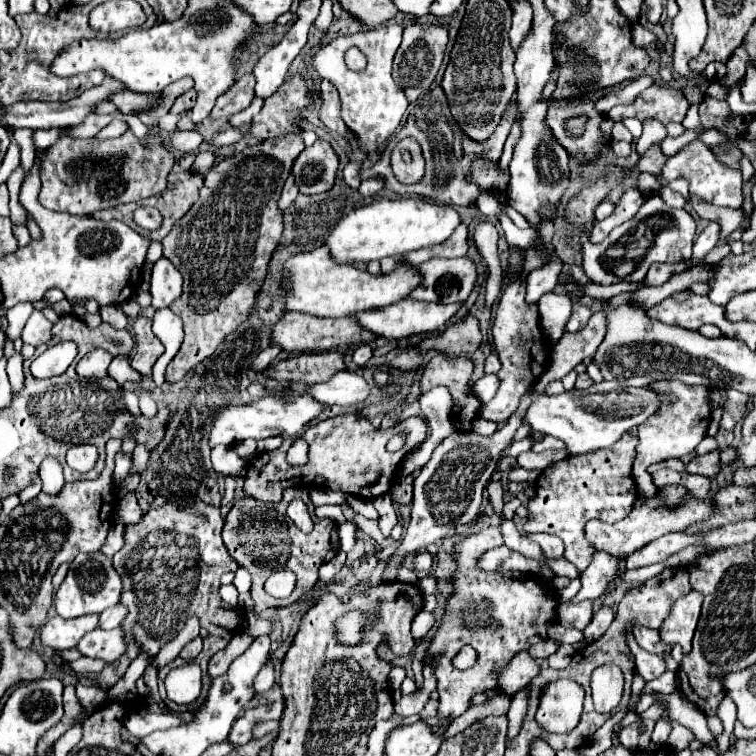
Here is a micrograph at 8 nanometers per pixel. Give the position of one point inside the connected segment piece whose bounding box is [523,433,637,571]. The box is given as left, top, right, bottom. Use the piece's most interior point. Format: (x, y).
(597, 485)

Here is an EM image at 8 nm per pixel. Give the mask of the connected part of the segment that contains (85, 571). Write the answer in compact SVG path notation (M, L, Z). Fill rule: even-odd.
M101 551L95 553L79 553L75 561L69 565L67 577L55 593L55 609L63 619L75 619L87 613L101 613L111 605L121 601L123 581L113 567L113 561L103 557Z

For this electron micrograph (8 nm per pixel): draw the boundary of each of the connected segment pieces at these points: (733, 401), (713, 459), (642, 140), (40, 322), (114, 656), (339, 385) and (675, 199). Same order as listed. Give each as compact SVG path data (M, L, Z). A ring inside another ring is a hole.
M729 389L727 395L729 395L729 399L727 399L725 409L723 409L721 427L727 429L727 431L733 431L735 423L743 419L743 413L745 413L745 409L747 409L749 397L743 395L743 393L739 393L739 391L735 391L735 389Z
M713 451L713 453L707 453L707 455L701 455L701 457L695 457L689 461L687 465L687 473L697 473L697 475L705 475L705 477L715 477L719 471L721 471L721 459L719 459L719 453Z
M645 121L645 125L643 125L643 135L637 139L637 145L635 145L635 149L637 149L637 153L639 153L639 157L651 147L651 145L655 145L655 143L661 143L663 139L667 137L667 133L665 133L665 127L659 123L659 121Z
M33 311L23 327L21 339L23 343L31 343L33 347L47 343L51 339L51 321L47 321L41 311Z
M95 629L79 641L77 649L85 657L117 661L119 657L123 657L127 653L127 641L125 641L125 635L121 629L111 629L111 631Z
M339 371L329 381L311 385L307 393L317 401L323 401L323 405L327 407L355 405L355 403L363 403L367 395L371 395L371 387L363 379L363 375L355 371Z
M663 187L660 190L660 196L665 201L666 205L671 208L683 208L685 206L685 199L684 197L670 189L670 187Z

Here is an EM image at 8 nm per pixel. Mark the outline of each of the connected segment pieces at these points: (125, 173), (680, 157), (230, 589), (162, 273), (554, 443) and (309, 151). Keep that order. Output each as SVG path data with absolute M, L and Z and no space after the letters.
M131 131L101 143L75 137L59 139L43 157L39 203L53 211L85 215L161 193L167 187L167 175L175 157L165 149L167 143L159 135L149 137L149 147L153 149L143 149L141 141Z
M699 139L691 141L689 145L685 145L681 151L677 151L663 167L661 175L667 179L667 181L675 181L675 179L685 179L689 183L689 191L691 195L699 197L699 199L705 199L707 203L711 205L717 205L717 207L731 207L731 209L739 209L743 199L741 199L741 171L739 169L731 169L727 165L723 165L715 153L705 145L701 143Z
M221 585L221 589L219 589L219 595L221 595L221 599L223 599L227 605L238 604L239 593L237 593L235 585Z
M161 257L153 265L151 273L151 297L153 297L151 305L155 309L169 307L171 301L175 301L181 295L181 287L183 287L181 273L175 269L175 265L169 259Z
M545 435L539 443L535 443L535 451L545 451L545 449L563 449L563 441Z
M317 141L303 149L293 163L293 177L299 191L305 195L317 195L333 189L337 163L337 155L327 141Z

